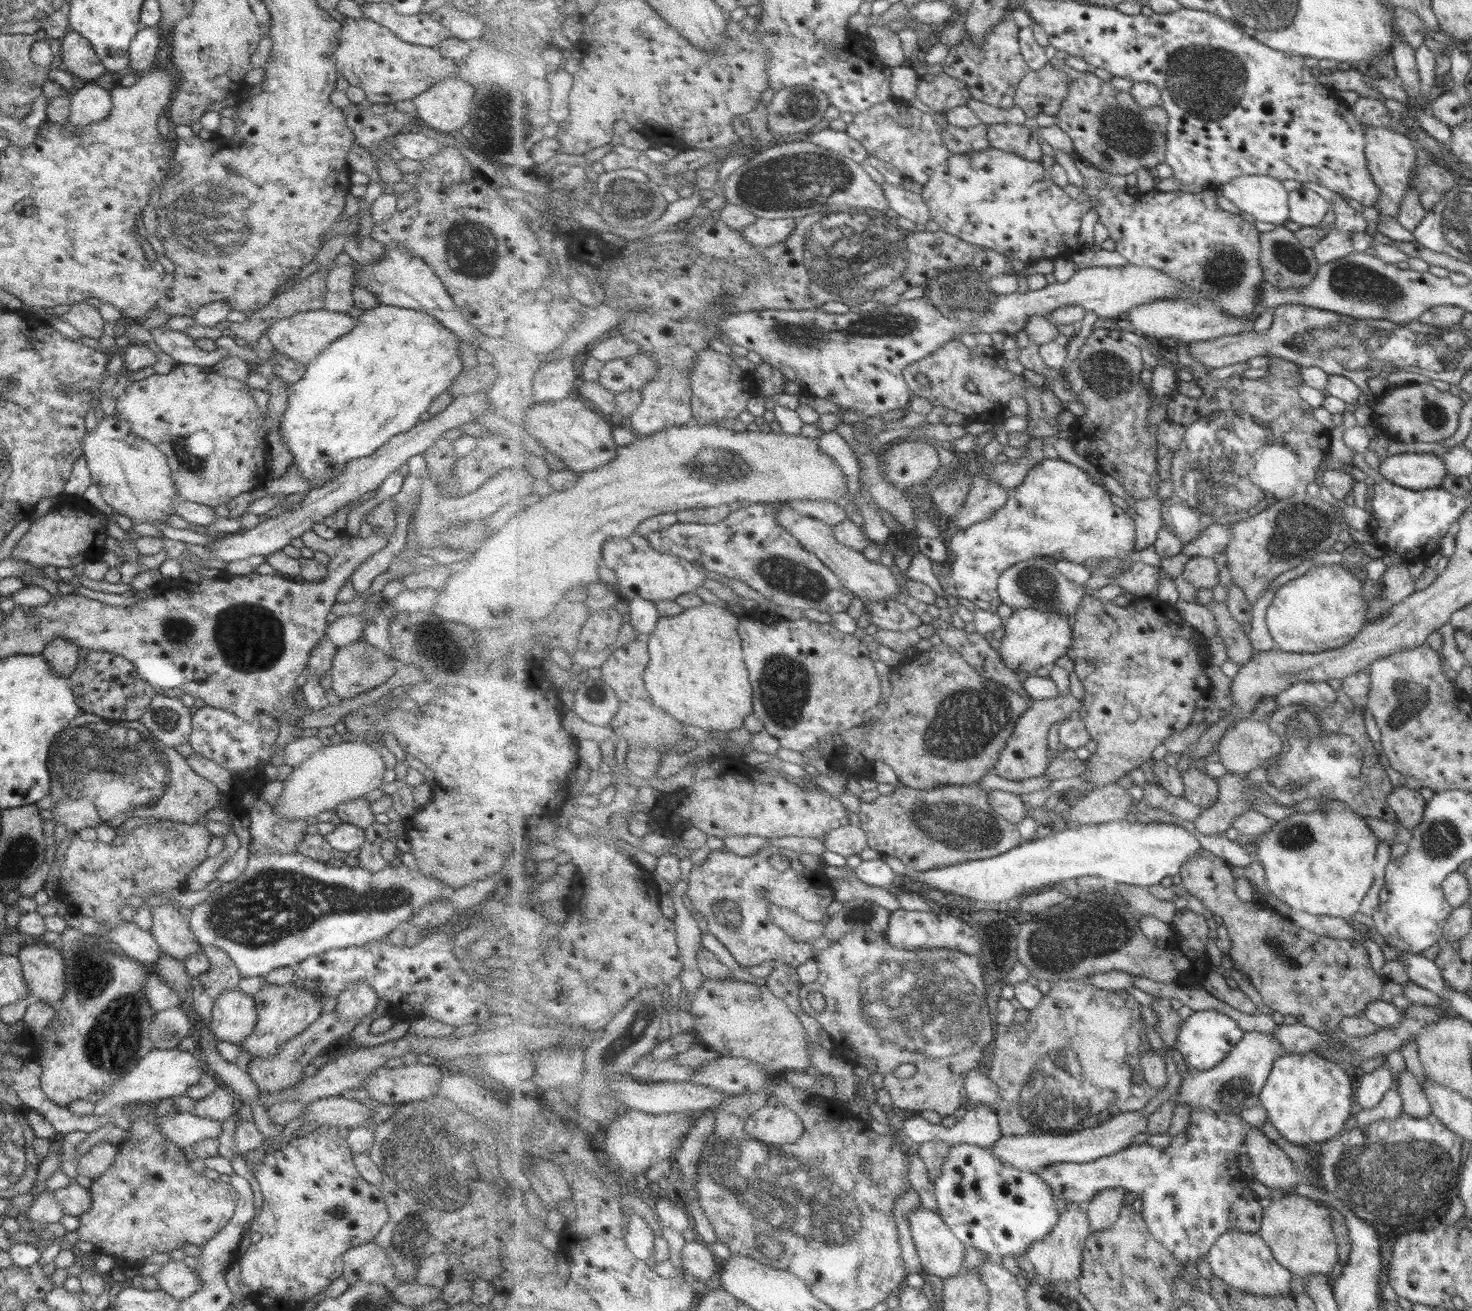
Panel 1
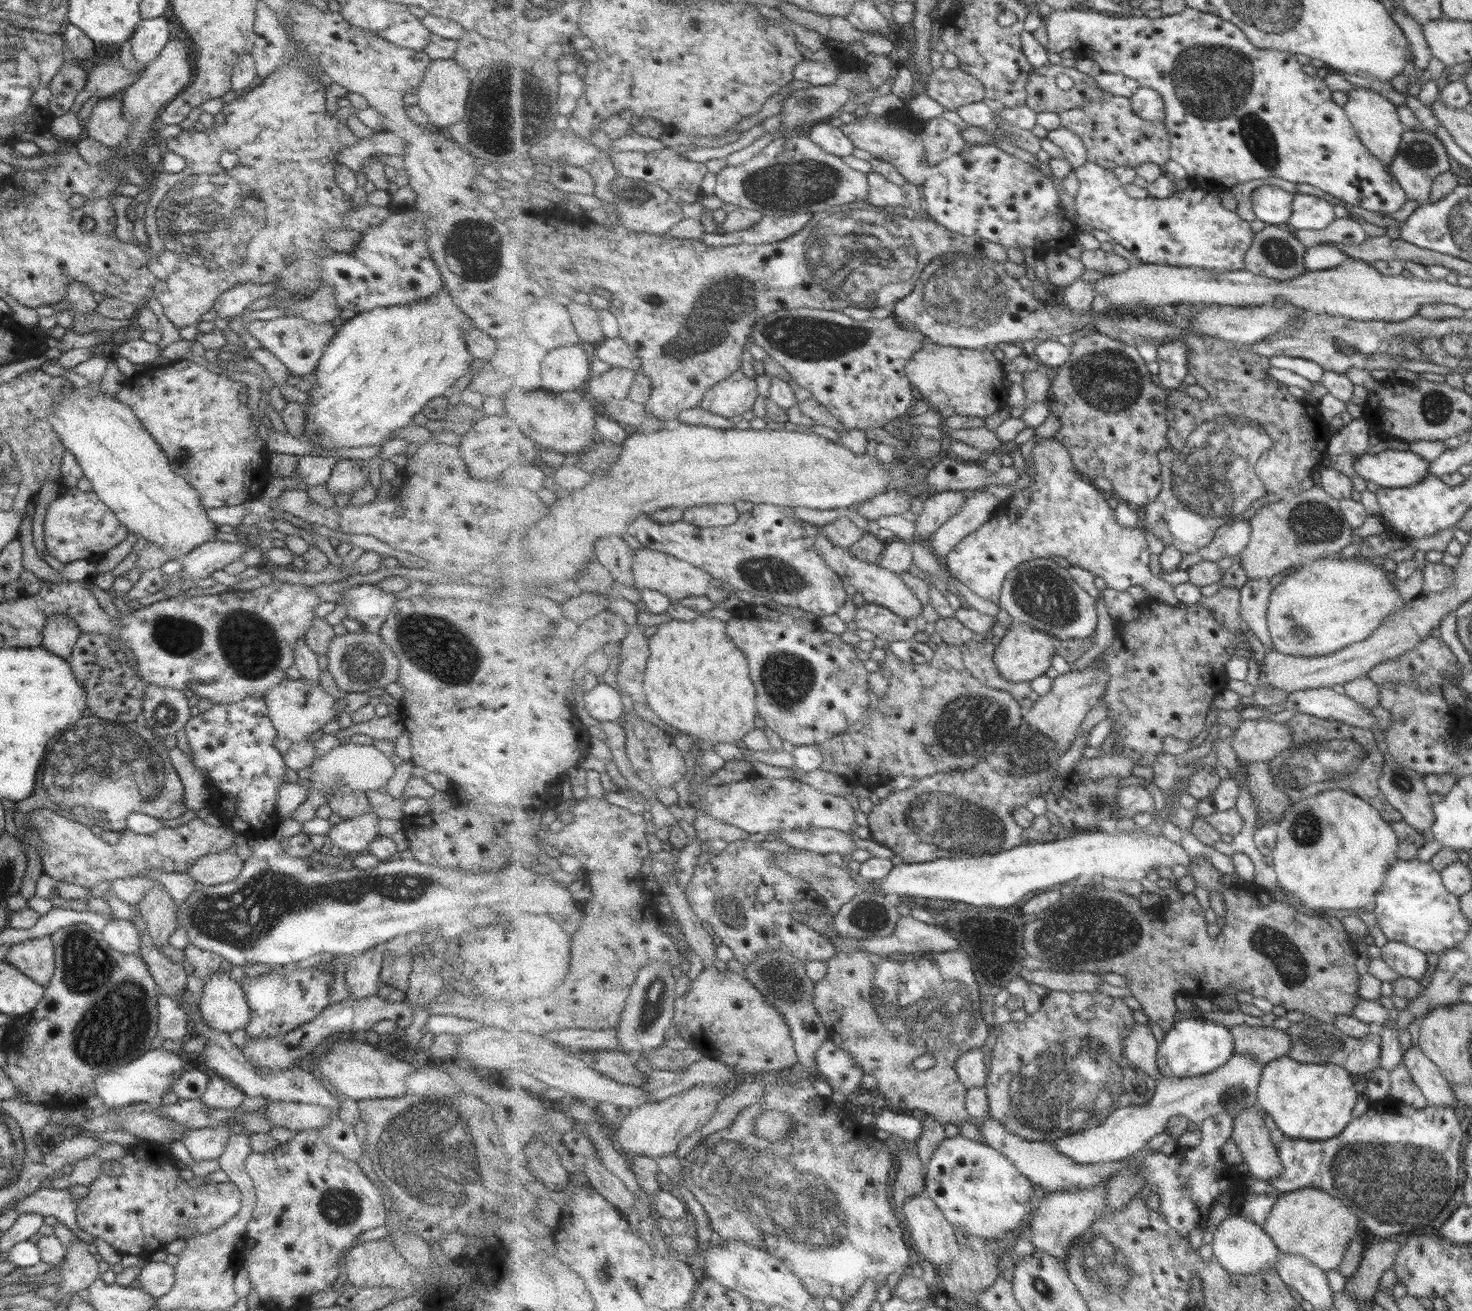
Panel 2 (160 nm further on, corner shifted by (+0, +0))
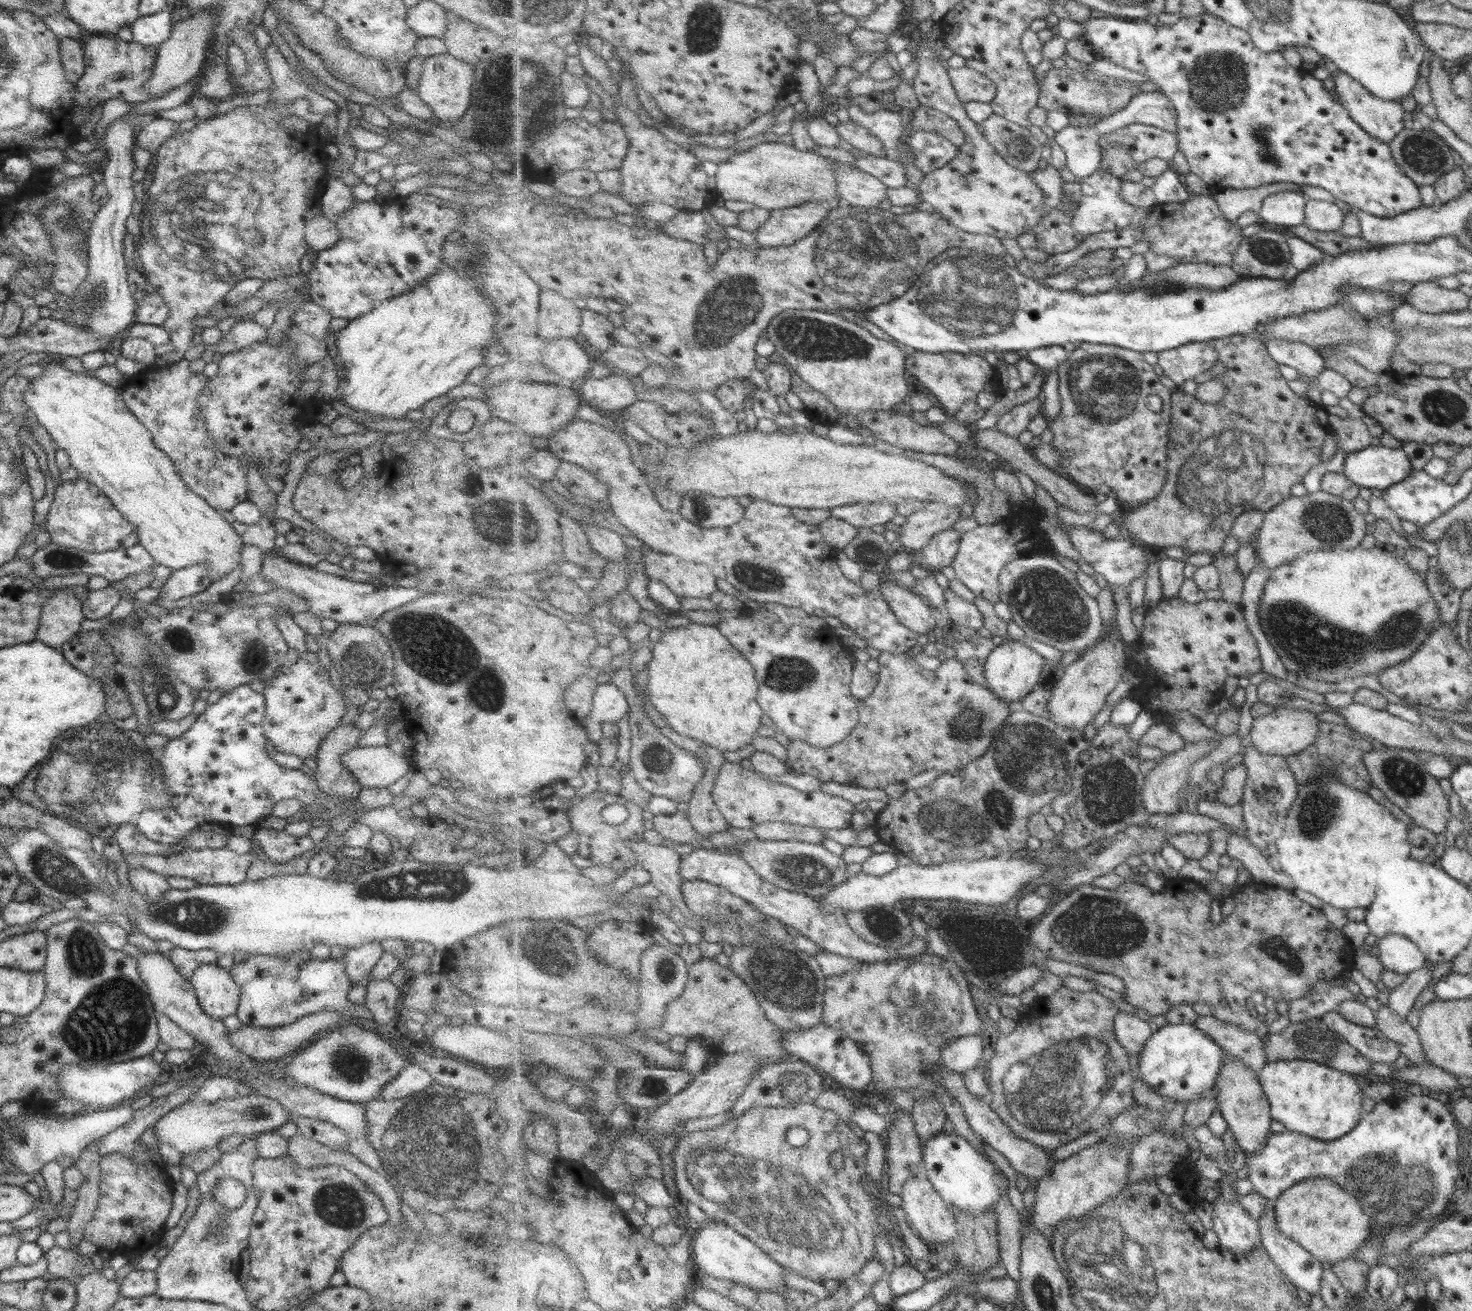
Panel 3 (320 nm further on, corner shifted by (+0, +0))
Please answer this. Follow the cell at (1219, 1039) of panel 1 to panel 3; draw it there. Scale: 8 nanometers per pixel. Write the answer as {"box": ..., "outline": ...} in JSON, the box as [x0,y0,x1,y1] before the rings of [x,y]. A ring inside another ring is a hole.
{"box":[1139,1024,1226,1101],"outline":[[[1168,1024],[1154,1034],[1139,1058],[1141,1079],[1163,1098],[1192,1101],[1217,1084],[1226,1066],[1226,1053],[1196,1024]]]}

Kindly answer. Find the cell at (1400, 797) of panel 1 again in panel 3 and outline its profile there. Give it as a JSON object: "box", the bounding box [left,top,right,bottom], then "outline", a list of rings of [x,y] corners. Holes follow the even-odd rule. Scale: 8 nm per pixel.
{"box":[1362,747,1452,835],"outline":[[[1386,747],[1386,749],[1367,752],[1362,759],[1373,786],[1408,814],[1414,824],[1436,835],[1447,830],[1447,824],[1452,815],[1448,798],[1444,795],[1438,779],[1424,768],[1423,762],[1414,751]]]}

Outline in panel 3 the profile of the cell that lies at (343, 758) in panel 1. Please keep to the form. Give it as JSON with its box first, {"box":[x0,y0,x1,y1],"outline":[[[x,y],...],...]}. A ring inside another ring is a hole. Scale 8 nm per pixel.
{"box":[342,745,413,788],"outline":[[[387,745],[353,748],[342,755],[342,762],[368,788],[388,787],[413,771],[406,757],[397,755]]]}

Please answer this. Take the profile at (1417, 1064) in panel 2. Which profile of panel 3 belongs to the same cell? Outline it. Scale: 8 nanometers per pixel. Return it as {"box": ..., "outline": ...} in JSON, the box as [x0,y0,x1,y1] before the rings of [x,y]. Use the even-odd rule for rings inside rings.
{"box":[1374,1004,1428,1066],"outline":[[[1383,1004],[1376,1011],[1376,1026],[1374,1027],[1384,1037],[1394,1041],[1400,1047],[1400,1054],[1409,1060],[1409,1066],[1420,1066],[1428,1064],[1428,1057],[1422,1051],[1418,1034],[1410,1026],[1407,1018],[1394,1014],[1387,1004]]]}

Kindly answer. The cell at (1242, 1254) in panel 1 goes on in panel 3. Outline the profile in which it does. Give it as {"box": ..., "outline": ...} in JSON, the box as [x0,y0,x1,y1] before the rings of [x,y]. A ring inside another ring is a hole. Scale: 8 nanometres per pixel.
{"box":[1212,1195,1263,1254],"outline":[[[1220,1195],[1214,1205],[1212,1217],[1220,1246],[1238,1254],[1246,1254],[1263,1245],[1259,1219],[1244,1210],[1240,1201],[1226,1200]]]}

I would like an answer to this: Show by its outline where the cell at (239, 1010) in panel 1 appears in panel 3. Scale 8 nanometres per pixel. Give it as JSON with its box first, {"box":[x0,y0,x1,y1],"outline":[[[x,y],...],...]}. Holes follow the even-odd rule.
{"box":[189,963,241,1022],"outline":[[[216,963],[200,964],[189,978],[202,1011],[218,1022],[237,1014],[241,988],[230,971]]]}

